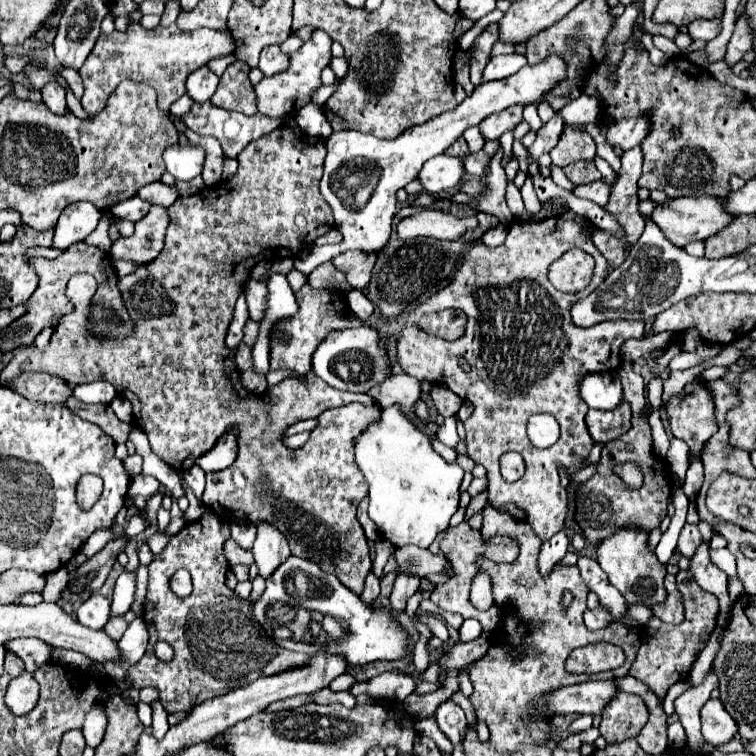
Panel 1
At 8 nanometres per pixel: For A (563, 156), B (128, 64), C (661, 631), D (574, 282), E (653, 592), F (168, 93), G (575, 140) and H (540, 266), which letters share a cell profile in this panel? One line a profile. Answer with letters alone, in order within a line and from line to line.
A G
B F
C
D
E
H

